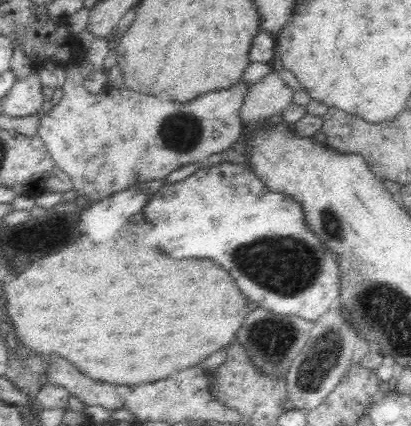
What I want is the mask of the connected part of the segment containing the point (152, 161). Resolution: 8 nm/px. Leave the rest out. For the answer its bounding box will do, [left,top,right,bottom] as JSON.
[37,80,248,201]

